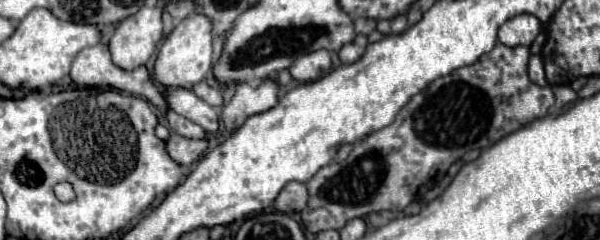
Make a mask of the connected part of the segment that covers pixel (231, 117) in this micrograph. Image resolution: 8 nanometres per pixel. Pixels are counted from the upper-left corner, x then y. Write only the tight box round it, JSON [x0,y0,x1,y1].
[221,80,277,132]

